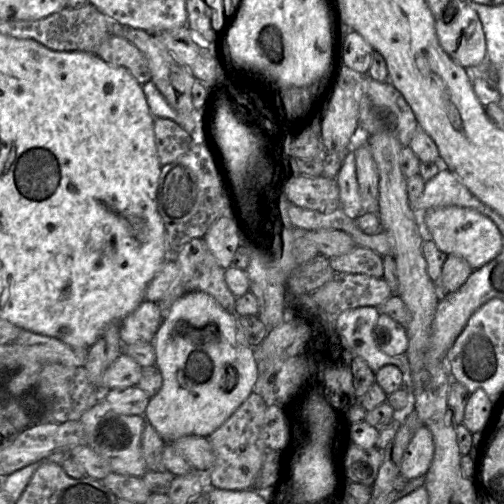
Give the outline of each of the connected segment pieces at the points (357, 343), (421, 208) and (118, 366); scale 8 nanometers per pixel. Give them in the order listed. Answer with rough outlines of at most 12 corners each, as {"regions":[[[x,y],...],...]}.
{"regions":[[[347,309],[336,317],[335,341],[374,373],[393,364],[412,386],[406,352],[389,356],[374,342],[378,309]],[[447,168],[429,181],[412,210],[458,206],[485,213]],[[121,354],[104,372],[106,390],[136,386],[142,369]]]}

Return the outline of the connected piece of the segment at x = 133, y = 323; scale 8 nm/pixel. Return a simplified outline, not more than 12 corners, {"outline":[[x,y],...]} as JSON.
{"outline":[[143,301],[119,324],[122,344],[152,343],[159,304]]}

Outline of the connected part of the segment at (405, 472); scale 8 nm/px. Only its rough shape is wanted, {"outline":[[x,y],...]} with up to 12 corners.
{"outline":[[421,425],[404,451],[400,474],[425,476],[433,460],[431,431]]}

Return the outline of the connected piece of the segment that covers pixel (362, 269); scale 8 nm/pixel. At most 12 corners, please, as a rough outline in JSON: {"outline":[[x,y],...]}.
{"outline":[[356,245],[329,259],[336,273],[382,278],[383,257]]}

